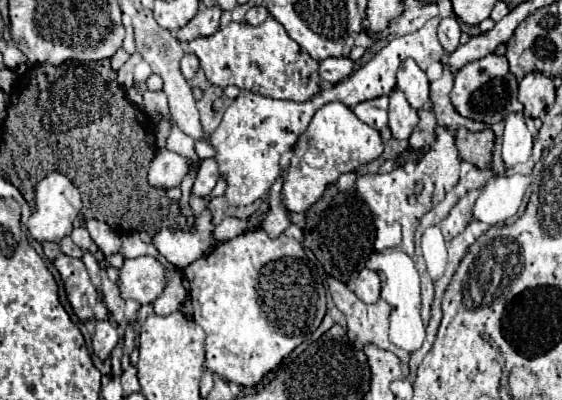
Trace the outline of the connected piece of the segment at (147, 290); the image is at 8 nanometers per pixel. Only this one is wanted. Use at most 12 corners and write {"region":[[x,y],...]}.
{"region":[[156,258],[124,260],[120,296],[152,304],[162,294],[164,268]]}

